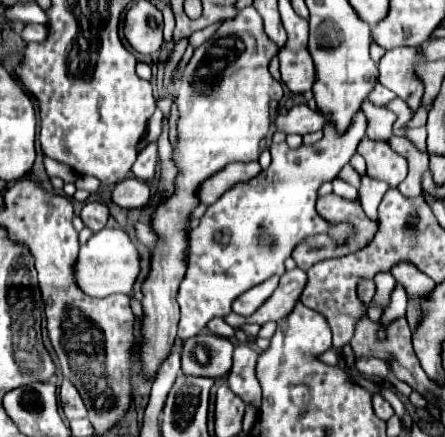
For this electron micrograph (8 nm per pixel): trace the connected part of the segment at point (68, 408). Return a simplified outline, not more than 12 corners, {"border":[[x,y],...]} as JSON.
{"border":[[64,380],[60,402],[68,420],[86,416],[78,390]]}

